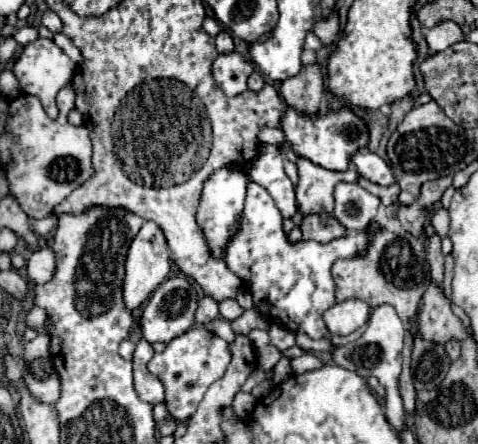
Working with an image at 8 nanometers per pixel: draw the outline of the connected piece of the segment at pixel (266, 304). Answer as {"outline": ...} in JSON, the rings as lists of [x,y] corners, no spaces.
{"outline":[[[249,181],[243,209],[243,229],[231,239],[225,263],[243,279],[245,287],[253,295],[253,305],[261,315],[269,317],[271,321],[279,321],[295,333],[305,333],[311,339],[323,339],[329,335],[329,331],[321,315],[337,303],[331,267],[337,259],[363,255],[363,251],[367,251],[371,245],[373,233],[351,233],[329,243],[289,243],[281,229],[281,221],[281,213],[271,195],[261,185]]]}

